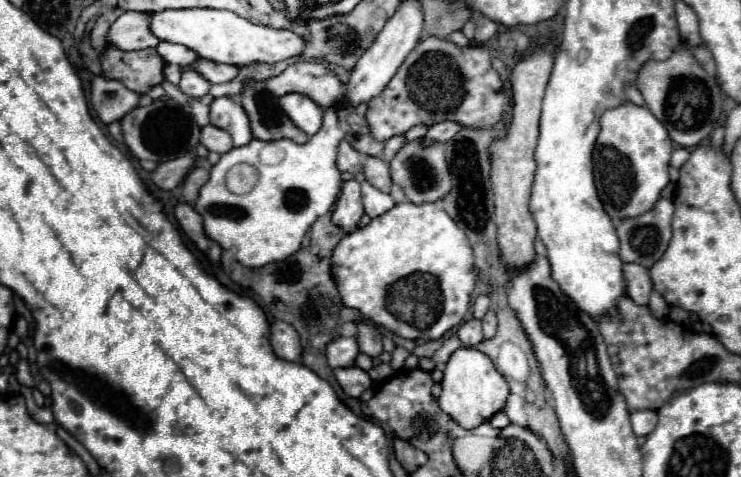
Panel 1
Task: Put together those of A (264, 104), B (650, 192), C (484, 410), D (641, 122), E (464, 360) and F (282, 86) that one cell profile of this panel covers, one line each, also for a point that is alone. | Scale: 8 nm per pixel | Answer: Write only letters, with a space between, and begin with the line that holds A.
A
B D
C E
F

